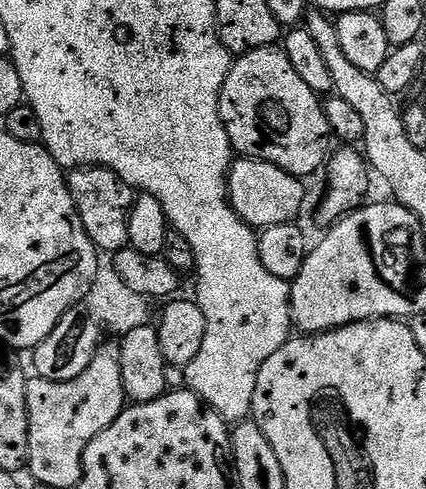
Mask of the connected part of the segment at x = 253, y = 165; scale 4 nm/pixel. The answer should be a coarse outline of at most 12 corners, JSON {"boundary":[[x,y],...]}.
{"boundary":[[237,157],[228,201],[253,228],[295,223],[304,186],[257,158]]}

